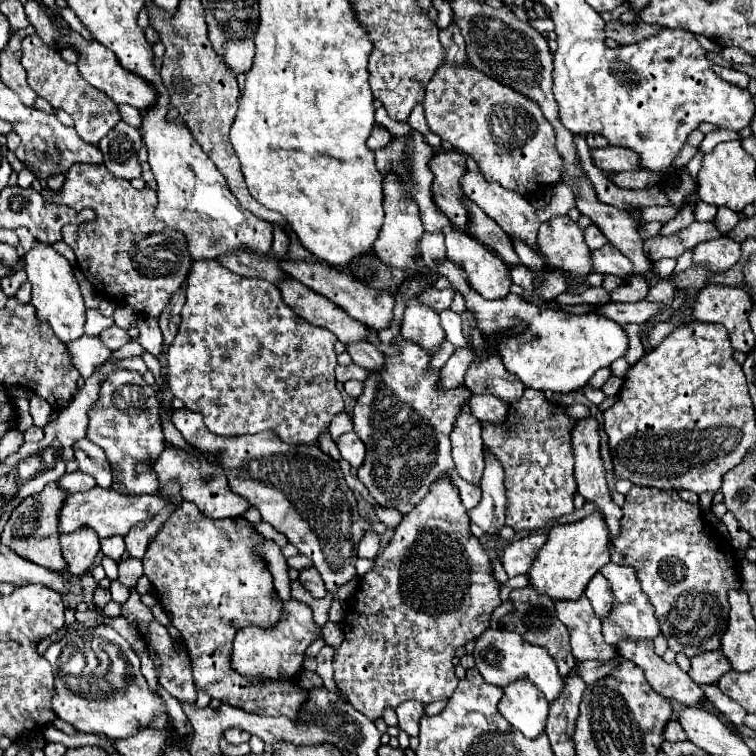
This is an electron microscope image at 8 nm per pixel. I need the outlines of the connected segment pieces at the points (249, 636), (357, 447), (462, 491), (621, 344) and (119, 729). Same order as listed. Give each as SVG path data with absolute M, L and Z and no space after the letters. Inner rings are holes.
M283 601L281 621L273 627L249 625L237 631L231 649L231 669L241 673L247 681L259 683L263 679L291 679L301 669L305 649L321 637L321 629L313 621L313 611L301 601Z
M343 433L339 439L337 439L337 447L339 447L339 453L341 457L351 465L351 467L361 467L361 461L365 459L365 445L363 441L353 433Z
M453 475L453 485L459 489L459 497L467 509L473 509L473 505L477 505L481 501L481 489L479 487L465 483L457 475Z
M449 259L437 261L437 275L445 277L451 283L451 289L463 295L465 307L475 315L477 327L483 337L489 337L489 341L495 339L497 353L505 369L517 375L529 389L553 393L571 393L583 389L597 369L609 367L627 351L629 339L623 327L599 313L575 315L563 309L539 307L523 301L515 293L509 293L507 297L497 301L487 301L479 293L473 293L473 289L469 289L469 281L465 281L463 269L459 265L453 265L453 261ZM517 323L527 323L527 329L513 337L507 335L505 331Z
M109 629L109 649L101 649L103 655L97 659L103 661L103 671L91 671L87 667L87 657L83 655L83 639L77 637L77 645L71 645L69 637L73 637L73 633L51 643L43 655L53 665L55 695L51 703L57 717L73 725L77 731L105 733L107 737L129 737L137 735L139 729L147 729L153 713L165 709L165 701L149 691L147 681L141 673L139 657L129 647L129 643L125 643L121 635ZM111 649L113 653L109 653Z

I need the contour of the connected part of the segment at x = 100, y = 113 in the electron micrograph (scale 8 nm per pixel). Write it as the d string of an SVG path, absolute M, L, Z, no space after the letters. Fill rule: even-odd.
M37 35L23 39L21 63L27 71L29 87L33 87L33 91L37 95L41 95L43 99L47 99L53 107L67 111L73 117L73 123L75 123L73 127L83 141L97 145L121 121L117 105L107 95L101 95L99 89L85 83L83 77L79 75L77 67L65 63L61 59L61 55L57 51L53 51L49 45L45 45Z

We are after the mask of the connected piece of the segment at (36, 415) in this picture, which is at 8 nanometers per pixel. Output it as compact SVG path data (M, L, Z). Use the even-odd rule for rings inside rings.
M31 395L31 397L29 397L29 405L31 405L31 407L29 407L29 413L31 413L35 425L37 425L37 427L45 427L45 425L49 423L51 405L49 405L45 399L41 399L39 395Z

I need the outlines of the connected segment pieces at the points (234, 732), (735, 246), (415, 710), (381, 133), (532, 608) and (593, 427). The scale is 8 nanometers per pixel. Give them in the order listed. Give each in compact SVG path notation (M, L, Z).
M230 728L225 731L225 739L227 739L229 743L233 743L233 745L239 745L239 743L243 743L243 741L249 741L249 733L245 733L243 729Z
M729 237L705 241L693 249L693 265L713 273L729 271L741 257L741 245Z
M405 701L395 711L399 717L399 729L405 731L409 737L419 735L419 719L423 717L423 703L419 701Z
M375 125L373 131L371 131L371 135L369 135L369 139L367 139L367 147L369 147L371 151L375 151L375 149L381 149L381 147L389 145L391 139L393 139L391 133L389 133L383 125Z
M531 587L511 591L511 599L515 601L515 609L501 619L501 627L507 629L507 631L519 633L525 641L529 641L529 643L533 643L533 645L545 647L547 653L553 657L553 661L555 661L561 677L565 677L565 675L573 669L573 665L575 665L577 661L575 661L575 657L573 657L573 653L571 653L569 631L567 631L565 625L557 619L555 603L553 603L549 597L545 597L545 595L539 595L539 593L533 591Z
M581 419L577 421L577 425L573 427L573 451L575 451L575 479L579 485L579 493L597 505L597 509L601 511L601 515L605 517L607 529L609 529L609 539L615 541L619 531L621 531L621 517L623 511L619 505L613 503L609 487L607 487L607 479L605 479L605 467L601 461L601 453L599 453L599 423L591 421L591 419Z

